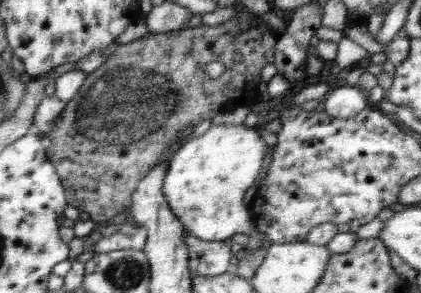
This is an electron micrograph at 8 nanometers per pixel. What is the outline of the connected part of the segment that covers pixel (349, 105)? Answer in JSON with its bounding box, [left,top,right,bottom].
[322,86,371,119]

